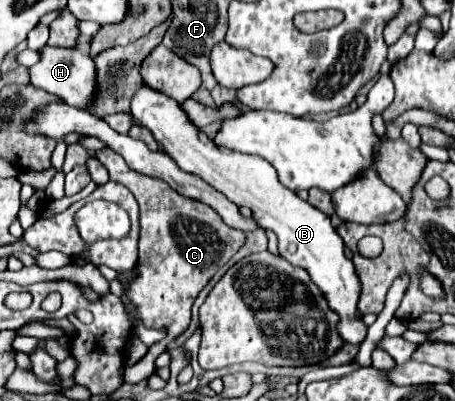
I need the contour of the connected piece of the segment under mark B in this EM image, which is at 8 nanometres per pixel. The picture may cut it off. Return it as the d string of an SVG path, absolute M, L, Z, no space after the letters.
M141 83L131 99L133 117L147 129L151 129L155 141L161 145L161 151L173 157L183 171L199 175L211 187L221 191L229 201L239 207L249 207L253 211L255 223L263 229L271 229L279 241L279 255L283 255L291 265L303 267L311 281L321 289L329 307L339 315L337 331L345 343L359 345L367 337L367 325L361 321L357 301L361 297L361 281L355 273L353 261L343 255L343 239L333 229L329 217L303 201L291 189L285 189L271 163L257 155L243 155L227 147L219 147L207 137L199 127L191 125L187 113L175 99L151 89Z

